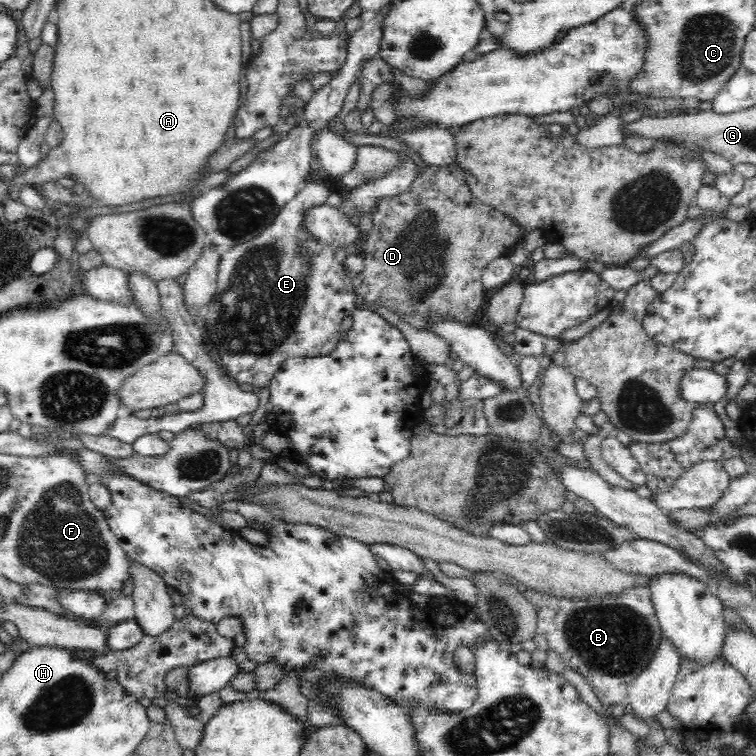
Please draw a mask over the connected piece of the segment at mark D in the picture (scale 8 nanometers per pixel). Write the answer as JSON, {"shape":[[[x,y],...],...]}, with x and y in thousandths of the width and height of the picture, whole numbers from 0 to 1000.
{"shape":[[[563,217],[558,222],[558,228],[548,238],[548,243],[542,246],[540,254],[534,257],[526,257],[526,259],[519,259],[516,262],[505,262],[500,267],[500,275],[492,280],[493,299],[488,307],[479,337],[481,356],[472,364],[466,365],[468,389],[479,393],[484,401],[497,402],[503,406],[509,406],[529,418],[534,425],[548,430],[552,435],[560,434],[560,426],[563,417],[585,417],[590,421],[603,421],[606,425],[616,425],[624,418],[624,415],[632,415],[632,409],[640,397],[640,381],[638,373],[638,360],[643,351],[653,341],[660,339],[673,339],[683,324],[687,307],[689,303],[684,298],[684,294],[669,286],[667,282],[656,278],[646,269],[635,267],[623,255],[620,246],[616,243],[615,233],[610,221],[603,217],[590,217],[590,220],[573,220],[571,217]]]}

